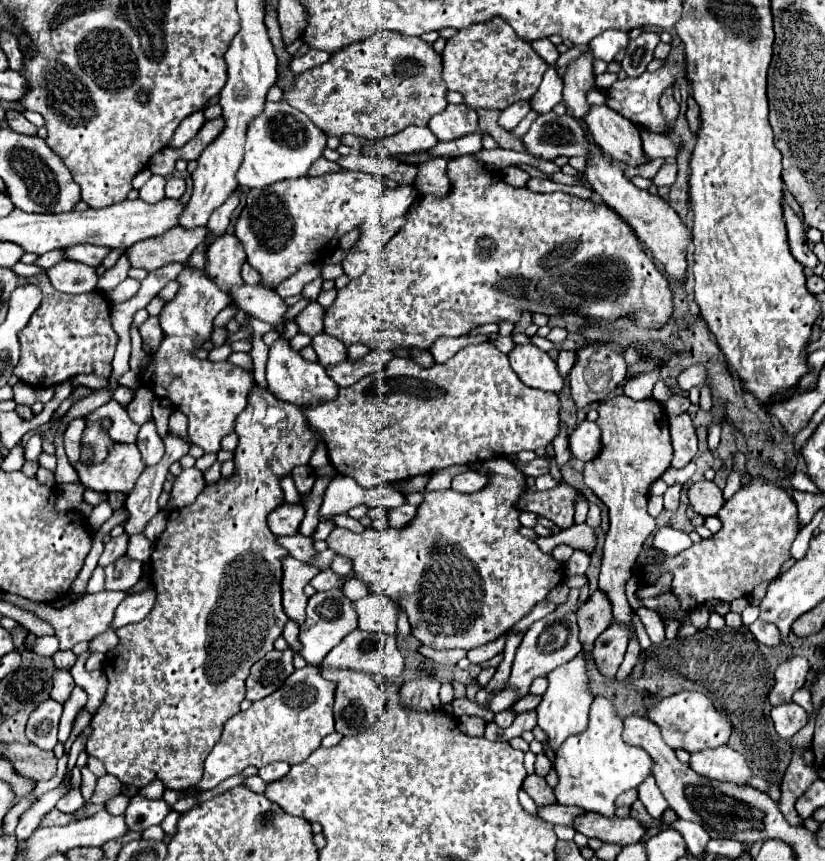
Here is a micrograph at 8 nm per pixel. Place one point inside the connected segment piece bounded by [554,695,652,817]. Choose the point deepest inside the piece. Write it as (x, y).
(593, 768)

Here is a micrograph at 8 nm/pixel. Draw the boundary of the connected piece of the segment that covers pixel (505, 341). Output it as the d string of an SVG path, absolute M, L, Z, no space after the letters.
M494 333L494 335L488 335L488 339L490 341L494 341L496 343L496 347L500 349L500 351L504 351L506 355L516 347L516 343L510 339L510 337L500 337L498 333Z

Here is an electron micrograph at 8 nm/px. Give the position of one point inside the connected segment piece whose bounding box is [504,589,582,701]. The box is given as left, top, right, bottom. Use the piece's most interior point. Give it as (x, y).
(551, 641)

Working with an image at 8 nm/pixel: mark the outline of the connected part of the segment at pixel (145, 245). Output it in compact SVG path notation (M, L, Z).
M176 225L158 237L150 237L136 243L132 249L126 251L126 257L130 259L132 267L142 267L146 271L160 269L174 261L186 263L192 251L200 243L204 243L208 233L210 231L206 227L184 229Z

